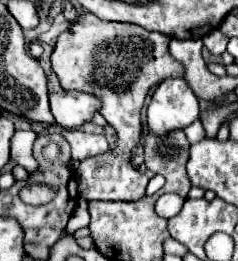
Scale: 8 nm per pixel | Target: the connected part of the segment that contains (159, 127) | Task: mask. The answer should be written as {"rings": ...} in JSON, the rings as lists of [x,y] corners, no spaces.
{"rings":[[[165,78],[153,92],[153,102],[147,108],[147,130],[165,134],[177,128],[187,128],[199,118],[199,98],[193,94],[183,78]]]}

